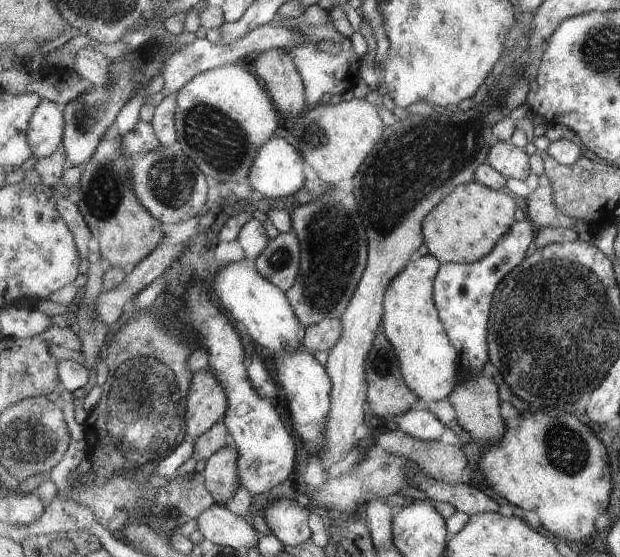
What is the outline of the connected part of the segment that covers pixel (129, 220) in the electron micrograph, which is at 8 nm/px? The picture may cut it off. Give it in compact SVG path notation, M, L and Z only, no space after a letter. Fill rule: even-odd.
M115 125L102 138L81 175L77 204L93 231L95 245L103 259L110 266L132 271L156 249L162 239L162 222L139 200L135 190L133 167L143 154L124 153L122 138Z

